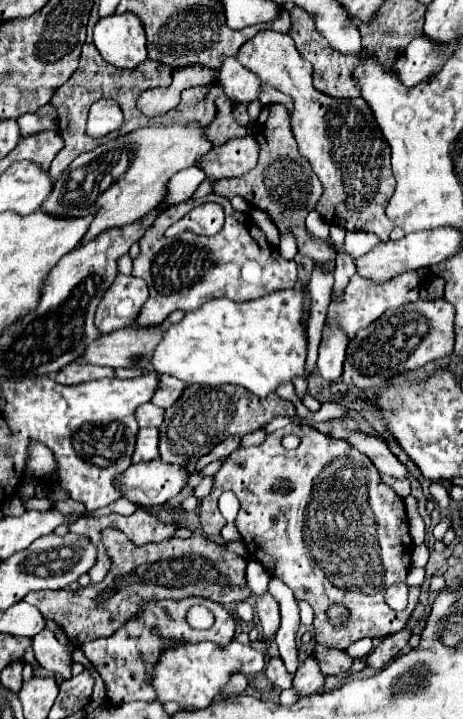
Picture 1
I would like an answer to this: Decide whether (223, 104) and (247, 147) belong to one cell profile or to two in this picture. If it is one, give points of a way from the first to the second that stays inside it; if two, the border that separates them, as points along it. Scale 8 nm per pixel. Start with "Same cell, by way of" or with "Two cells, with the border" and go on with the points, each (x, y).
Two cells, with the border (212, 148), (220, 147), (221, 145), (228, 143), (231, 139), (243, 138), (247, 137), (247, 135), (253, 136)

